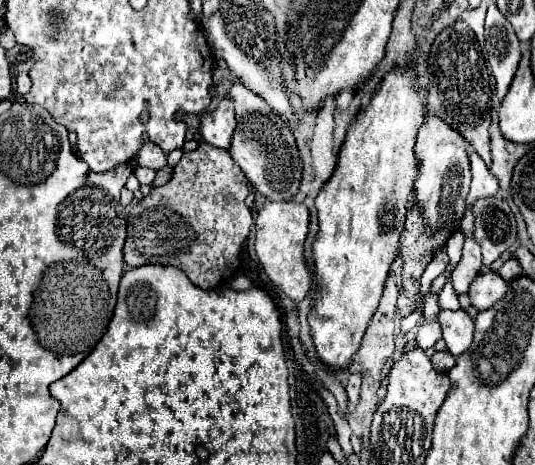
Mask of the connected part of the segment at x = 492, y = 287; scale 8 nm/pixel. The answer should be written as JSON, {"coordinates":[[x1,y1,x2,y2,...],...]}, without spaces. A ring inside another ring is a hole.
{"coordinates":[[486,271,472,281,468,297,472,307,476,307,478,311,484,311,484,309,490,309,496,301,500,301,506,295,506,291,508,291,508,283,500,279,498,273]]}

